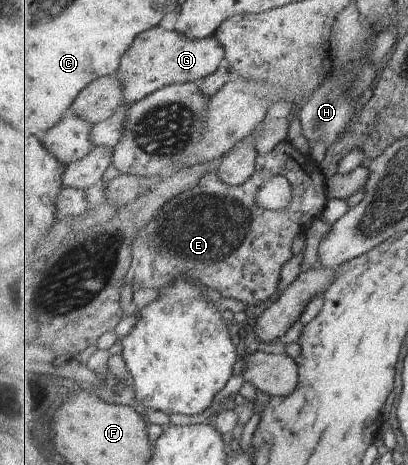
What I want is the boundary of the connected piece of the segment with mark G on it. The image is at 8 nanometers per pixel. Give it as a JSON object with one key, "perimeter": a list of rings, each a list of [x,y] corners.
{"perimeter":[[[157,26],[137,36],[133,46],[122,57],[116,75],[125,85],[125,104],[131,106],[165,86],[196,83],[214,74],[224,62],[222,60],[225,60],[225,47],[216,37],[196,40],[175,30],[168,31]]]}

